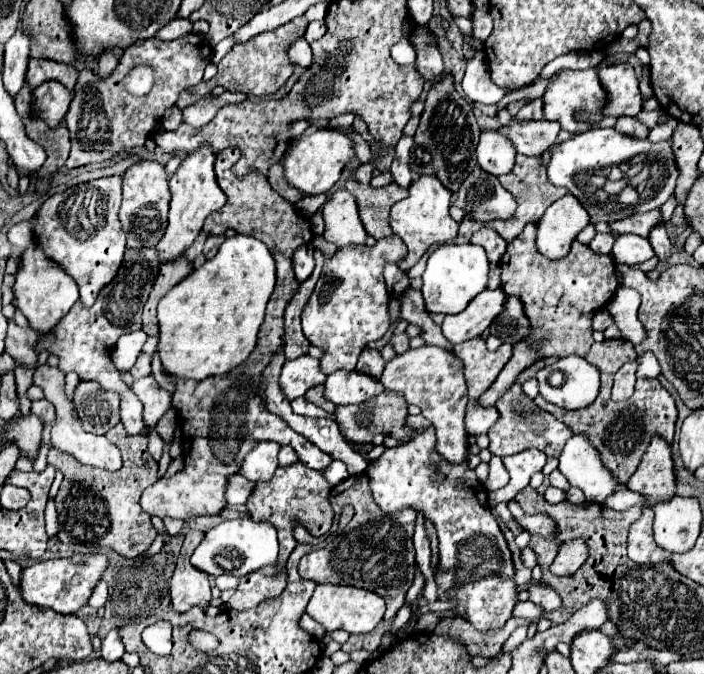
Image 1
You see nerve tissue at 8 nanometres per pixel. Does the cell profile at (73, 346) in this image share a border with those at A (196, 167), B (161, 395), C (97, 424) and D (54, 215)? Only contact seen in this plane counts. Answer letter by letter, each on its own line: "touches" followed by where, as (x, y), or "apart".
A: touches (156, 257)
B: touches (142, 407)
C: touches (108, 390)
D: touches (106, 285)

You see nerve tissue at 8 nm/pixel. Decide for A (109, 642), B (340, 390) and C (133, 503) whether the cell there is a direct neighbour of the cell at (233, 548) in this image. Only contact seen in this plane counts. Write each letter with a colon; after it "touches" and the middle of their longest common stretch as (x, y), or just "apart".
A: apart
B: apart
C: apart

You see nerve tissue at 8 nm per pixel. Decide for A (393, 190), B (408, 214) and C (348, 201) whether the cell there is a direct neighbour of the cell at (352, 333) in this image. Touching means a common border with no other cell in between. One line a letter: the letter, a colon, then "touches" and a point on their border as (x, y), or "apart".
A: touches (384, 237)
B: touches (404, 244)
C: touches (352, 244)

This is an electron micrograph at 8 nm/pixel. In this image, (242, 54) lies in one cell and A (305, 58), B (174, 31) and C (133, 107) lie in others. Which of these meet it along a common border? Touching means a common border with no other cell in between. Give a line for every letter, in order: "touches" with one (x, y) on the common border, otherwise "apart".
A: touches (289, 48)
B: apart
C: touches (184, 89)

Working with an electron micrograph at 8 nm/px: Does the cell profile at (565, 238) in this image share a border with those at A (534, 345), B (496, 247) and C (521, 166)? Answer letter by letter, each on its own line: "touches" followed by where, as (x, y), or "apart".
A: touches (544, 255)
B: apart
C: touches (550, 205)

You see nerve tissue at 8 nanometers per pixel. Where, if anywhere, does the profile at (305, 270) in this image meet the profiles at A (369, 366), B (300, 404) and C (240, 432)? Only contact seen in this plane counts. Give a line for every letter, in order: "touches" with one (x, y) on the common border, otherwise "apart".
A: apart
B: apart
C: touches (294, 271)

